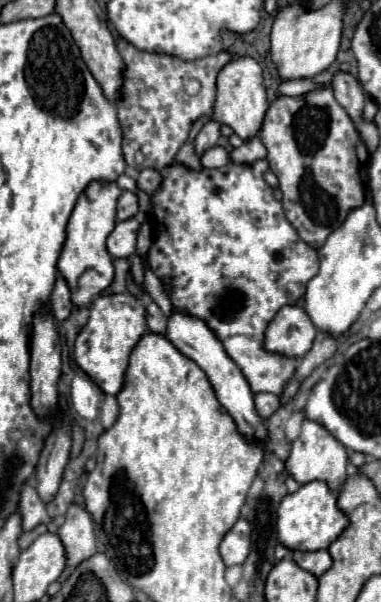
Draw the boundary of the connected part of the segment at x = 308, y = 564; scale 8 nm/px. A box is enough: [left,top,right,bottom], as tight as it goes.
[291,549,331,577]

